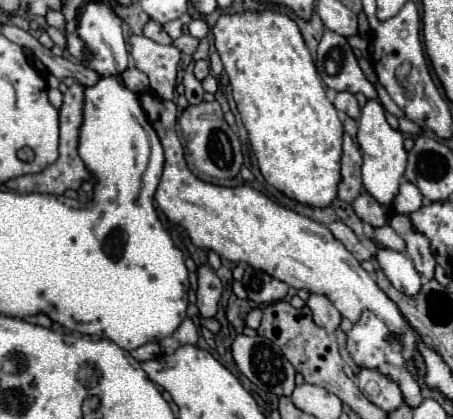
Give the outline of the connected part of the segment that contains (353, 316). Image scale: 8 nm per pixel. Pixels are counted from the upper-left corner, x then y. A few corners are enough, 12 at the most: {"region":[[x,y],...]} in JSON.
{"region":[[176,104],[143,110],[166,152],[156,202],[198,248],[322,294],[350,322],[408,322],[324,224],[250,184],[198,180]]}

